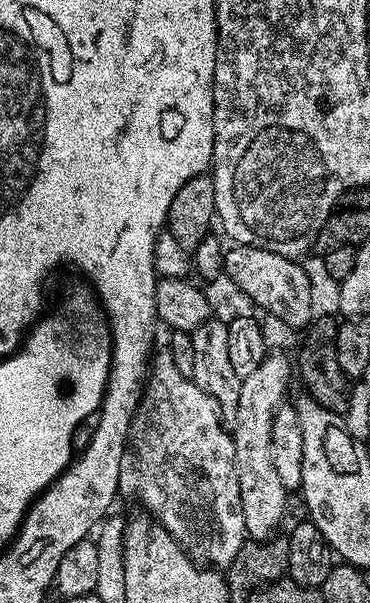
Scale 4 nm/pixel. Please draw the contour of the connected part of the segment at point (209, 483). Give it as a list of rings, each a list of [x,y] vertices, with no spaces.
[[[157,350],[120,466],[120,495],[133,495],[189,555],[213,569],[229,567],[246,541],[234,445],[223,425],[215,401],[178,370],[171,350]]]

